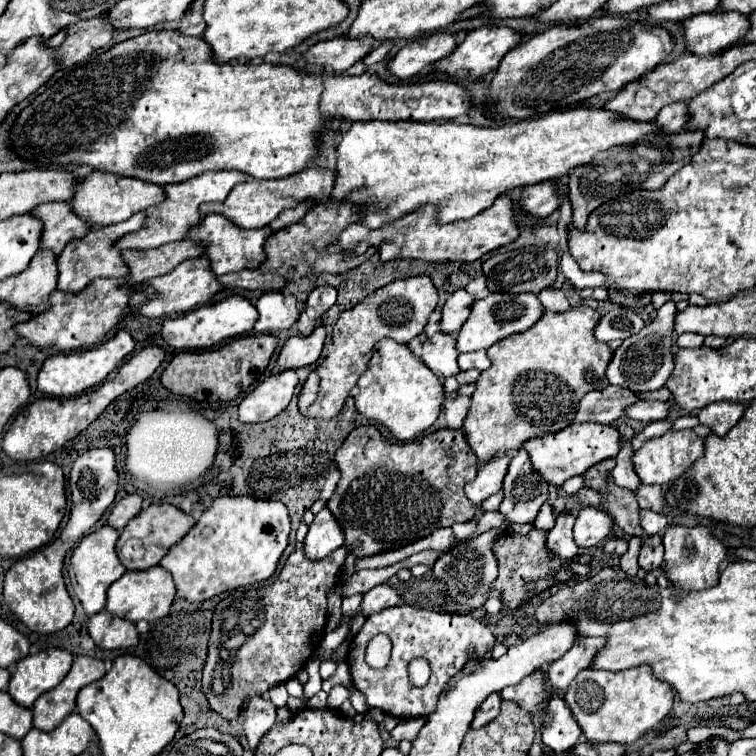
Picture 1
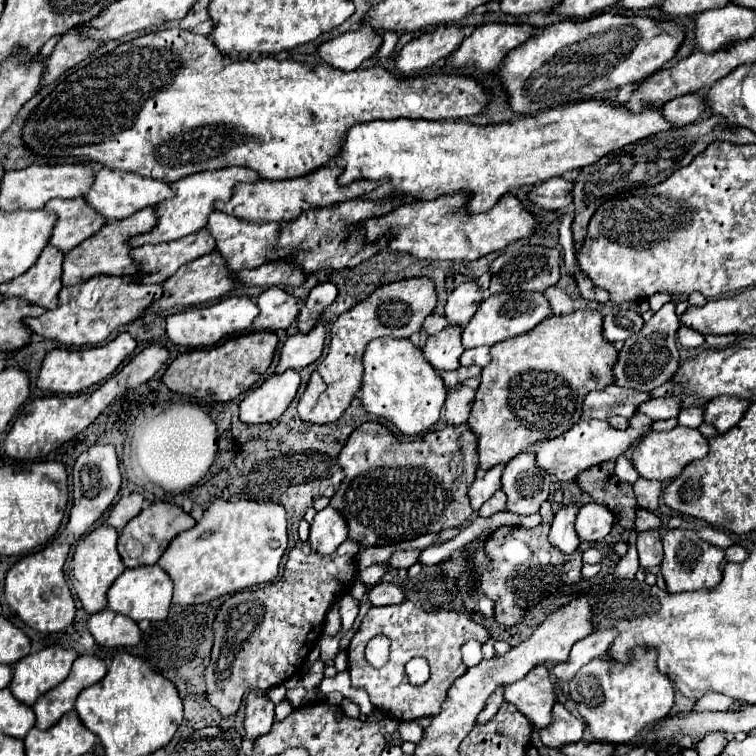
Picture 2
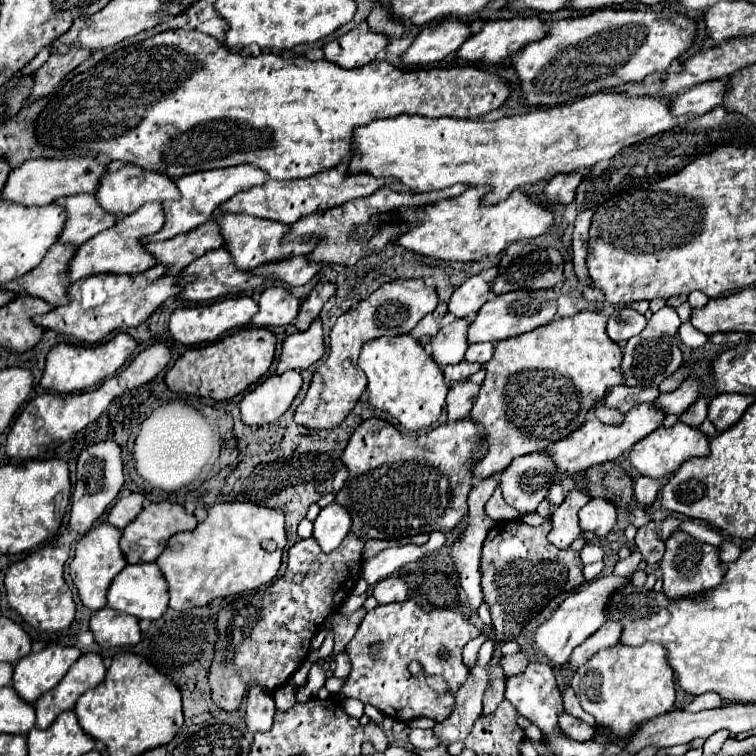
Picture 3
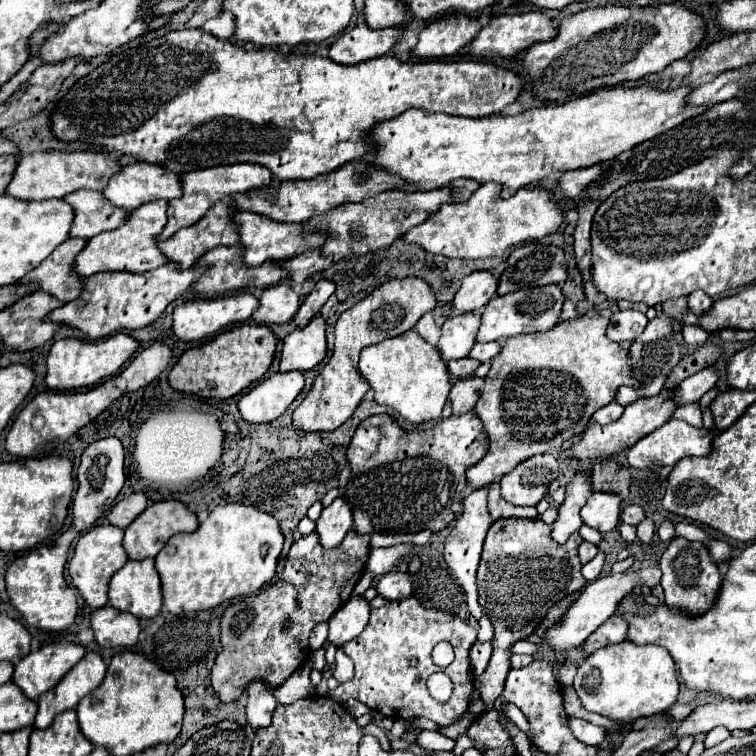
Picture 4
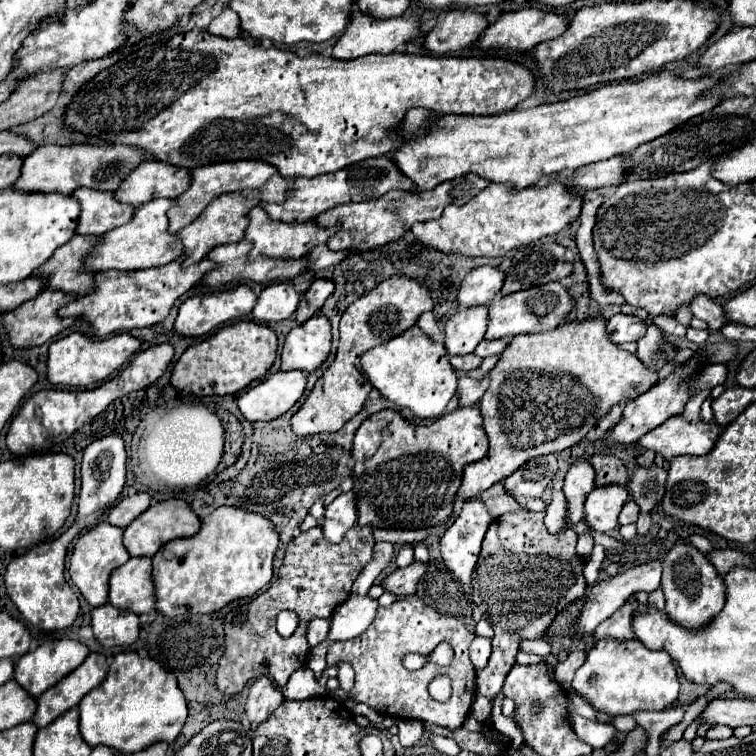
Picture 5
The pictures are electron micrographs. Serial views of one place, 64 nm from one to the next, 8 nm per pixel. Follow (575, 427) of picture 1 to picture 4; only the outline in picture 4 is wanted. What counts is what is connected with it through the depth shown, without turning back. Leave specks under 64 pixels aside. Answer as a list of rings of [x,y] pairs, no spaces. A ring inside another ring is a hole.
[[[668,384],[660,390],[658,396],[652,396],[652,398],[640,398],[638,402],[632,402],[624,408],[624,414],[614,422],[614,424],[608,424],[608,426],[600,426],[596,424],[594,420],[588,424],[586,432],[580,436],[580,440],[576,440],[570,448],[570,454],[578,460],[600,460],[600,458],[608,458],[612,454],[618,454],[630,446],[634,446],[640,438],[644,438],[646,434],[650,434],[652,430],[660,428],[664,422],[668,422],[674,414],[674,410],[678,408],[678,402],[674,400],[674,392],[676,388],[670,388]]]

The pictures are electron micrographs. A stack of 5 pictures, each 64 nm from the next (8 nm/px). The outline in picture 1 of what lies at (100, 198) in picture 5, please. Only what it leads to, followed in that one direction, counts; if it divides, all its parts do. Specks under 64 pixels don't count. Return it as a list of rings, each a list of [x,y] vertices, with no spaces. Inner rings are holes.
[[[46,202],[34,208],[32,214],[44,222],[40,248],[48,248],[54,254],[58,252],[58,256],[70,240],[78,240],[86,236],[86,230],[90,230],[90,224],[86,224],[86,220],[70,212],[68,202]]]

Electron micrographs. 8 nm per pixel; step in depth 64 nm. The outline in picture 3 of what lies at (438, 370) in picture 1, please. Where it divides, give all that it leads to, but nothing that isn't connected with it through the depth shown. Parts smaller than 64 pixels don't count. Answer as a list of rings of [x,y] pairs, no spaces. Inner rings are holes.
[[[452,320],[446,324],[438,336],[430,342],[432,348],[432,358],[440,364],[458,364],[464,360],[464,352],[468,348],[466,340],[466,328],[470,326],[470,320]]]

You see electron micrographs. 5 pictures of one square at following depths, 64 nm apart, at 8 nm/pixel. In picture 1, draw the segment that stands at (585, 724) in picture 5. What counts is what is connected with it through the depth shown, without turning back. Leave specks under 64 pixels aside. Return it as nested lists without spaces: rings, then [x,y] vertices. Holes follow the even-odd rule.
[[[552,698],[546,722],[542,726],[542,742],[554,752],[566,752],[578,744],[582,730],[574,720],[570,708],[564,704],[562,698]]]

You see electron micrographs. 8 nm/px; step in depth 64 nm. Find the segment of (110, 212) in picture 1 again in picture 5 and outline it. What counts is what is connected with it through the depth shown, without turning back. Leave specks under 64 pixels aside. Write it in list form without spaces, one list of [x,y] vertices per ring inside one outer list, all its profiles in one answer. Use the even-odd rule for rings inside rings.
[[[146,160],[130,172],[114,196],[124,204],[140,206],[154,198],[178,198],[186,188],[190,188],[190,170]]]

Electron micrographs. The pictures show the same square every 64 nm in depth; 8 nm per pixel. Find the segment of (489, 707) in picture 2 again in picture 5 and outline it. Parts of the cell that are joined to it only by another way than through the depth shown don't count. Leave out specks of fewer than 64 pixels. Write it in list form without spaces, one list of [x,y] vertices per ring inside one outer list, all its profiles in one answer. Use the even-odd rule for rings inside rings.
[[[510,512],[496,518],[482,542],[482,556],[472,576],[472,600],[494,628],[492,656],[476,674],[476,690],[494,700],[506,674],[516,664],[522,640],[540,640],[556,614],[580,600],[586,592],[582,574],[586,560],[576,554],[576,532],[566,530],[558,536],[548,534],[542,512]]]

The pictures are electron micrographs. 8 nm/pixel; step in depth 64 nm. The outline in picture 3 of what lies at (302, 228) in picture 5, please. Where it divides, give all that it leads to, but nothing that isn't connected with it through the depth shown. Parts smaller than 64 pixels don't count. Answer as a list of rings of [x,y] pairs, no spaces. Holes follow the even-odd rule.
[[[218,214],[216,220],[218,220],[220,232],[226,240],[226,248],[230,250],[234,264],[240,270],[254,270],[266,262],[270,264],[270,262],[278,262],[282,258],[310,254],[314,250],[314,244],[310,244],[310,242],[282,242],[282,238],[290,230],[290,226],[274,222],[274,220],[258,220],[258,218],[246,216],[246,214]]]

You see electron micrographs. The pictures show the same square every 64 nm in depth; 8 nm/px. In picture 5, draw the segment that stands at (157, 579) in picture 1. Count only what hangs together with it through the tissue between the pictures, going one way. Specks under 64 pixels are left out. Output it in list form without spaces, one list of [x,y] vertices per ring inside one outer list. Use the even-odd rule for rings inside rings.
[[[146,556],[130,558],[110,576],[108,602],[136,614],[154,610],[152,560]]]

